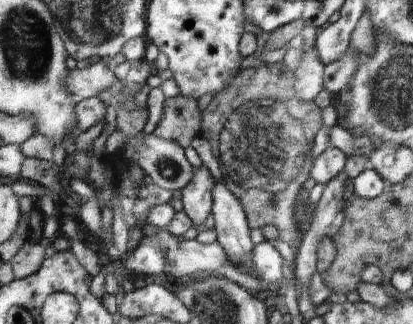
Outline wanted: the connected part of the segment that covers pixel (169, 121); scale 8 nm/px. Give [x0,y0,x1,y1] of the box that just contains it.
[152,94,204,148]

